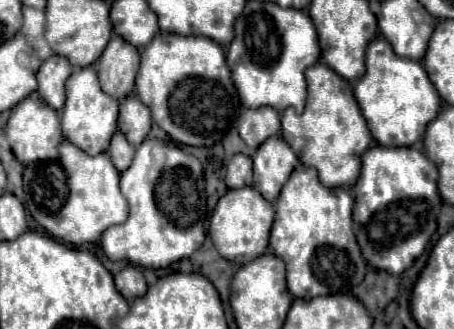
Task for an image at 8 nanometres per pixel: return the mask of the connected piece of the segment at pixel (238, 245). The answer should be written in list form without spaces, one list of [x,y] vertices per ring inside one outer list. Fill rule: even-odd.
[[[244,186],[244,188],[228,190],[218,200],[218,204],[214,208],[214,214],[210,218],[208,234],[210,234],[216,250],[226,260],[242,266],[242,264],[248,264],[250,260],[254,260],[254,258],[258,258],[266,252],[272,222],[274,222],[272,204],[268,200],[262,200],[262,194],[256,188]]]

